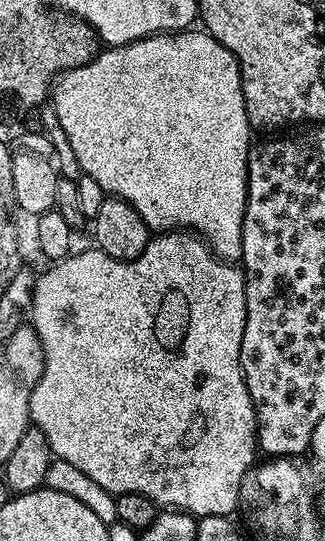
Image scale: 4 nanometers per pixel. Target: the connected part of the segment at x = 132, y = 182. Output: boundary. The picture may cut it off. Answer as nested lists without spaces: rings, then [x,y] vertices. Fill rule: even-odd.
[[[183,29],[178,33],[160,33],[149,35],[146,39],[138,39],[132,43],[125,43],[122,47],[108,46],[107,51],[96,54],[94,57],[80,62],[80,67],[68,66],[54,80],[49,91],[51,111],[55,114],[55,123],[71,150],[77,166],[83,170],[82,174],[88,179],[97,181],[108,196],[123,199],[139,214],[142,222],[151,229],[190,229],[196,236],[202,237],[212,252],[218,256],[222,251],[229,253],[231,249],[231,233],[235,227],[235,215],[242,215],[243,204],[247,202],[247,131],[249,120],[247,109],[242,97],[239,84],[239,65],[235,56],[226,51],[214,37],[203,29],[191,31]],[[210,195],[219,195],[223,203],[211,203]]]

